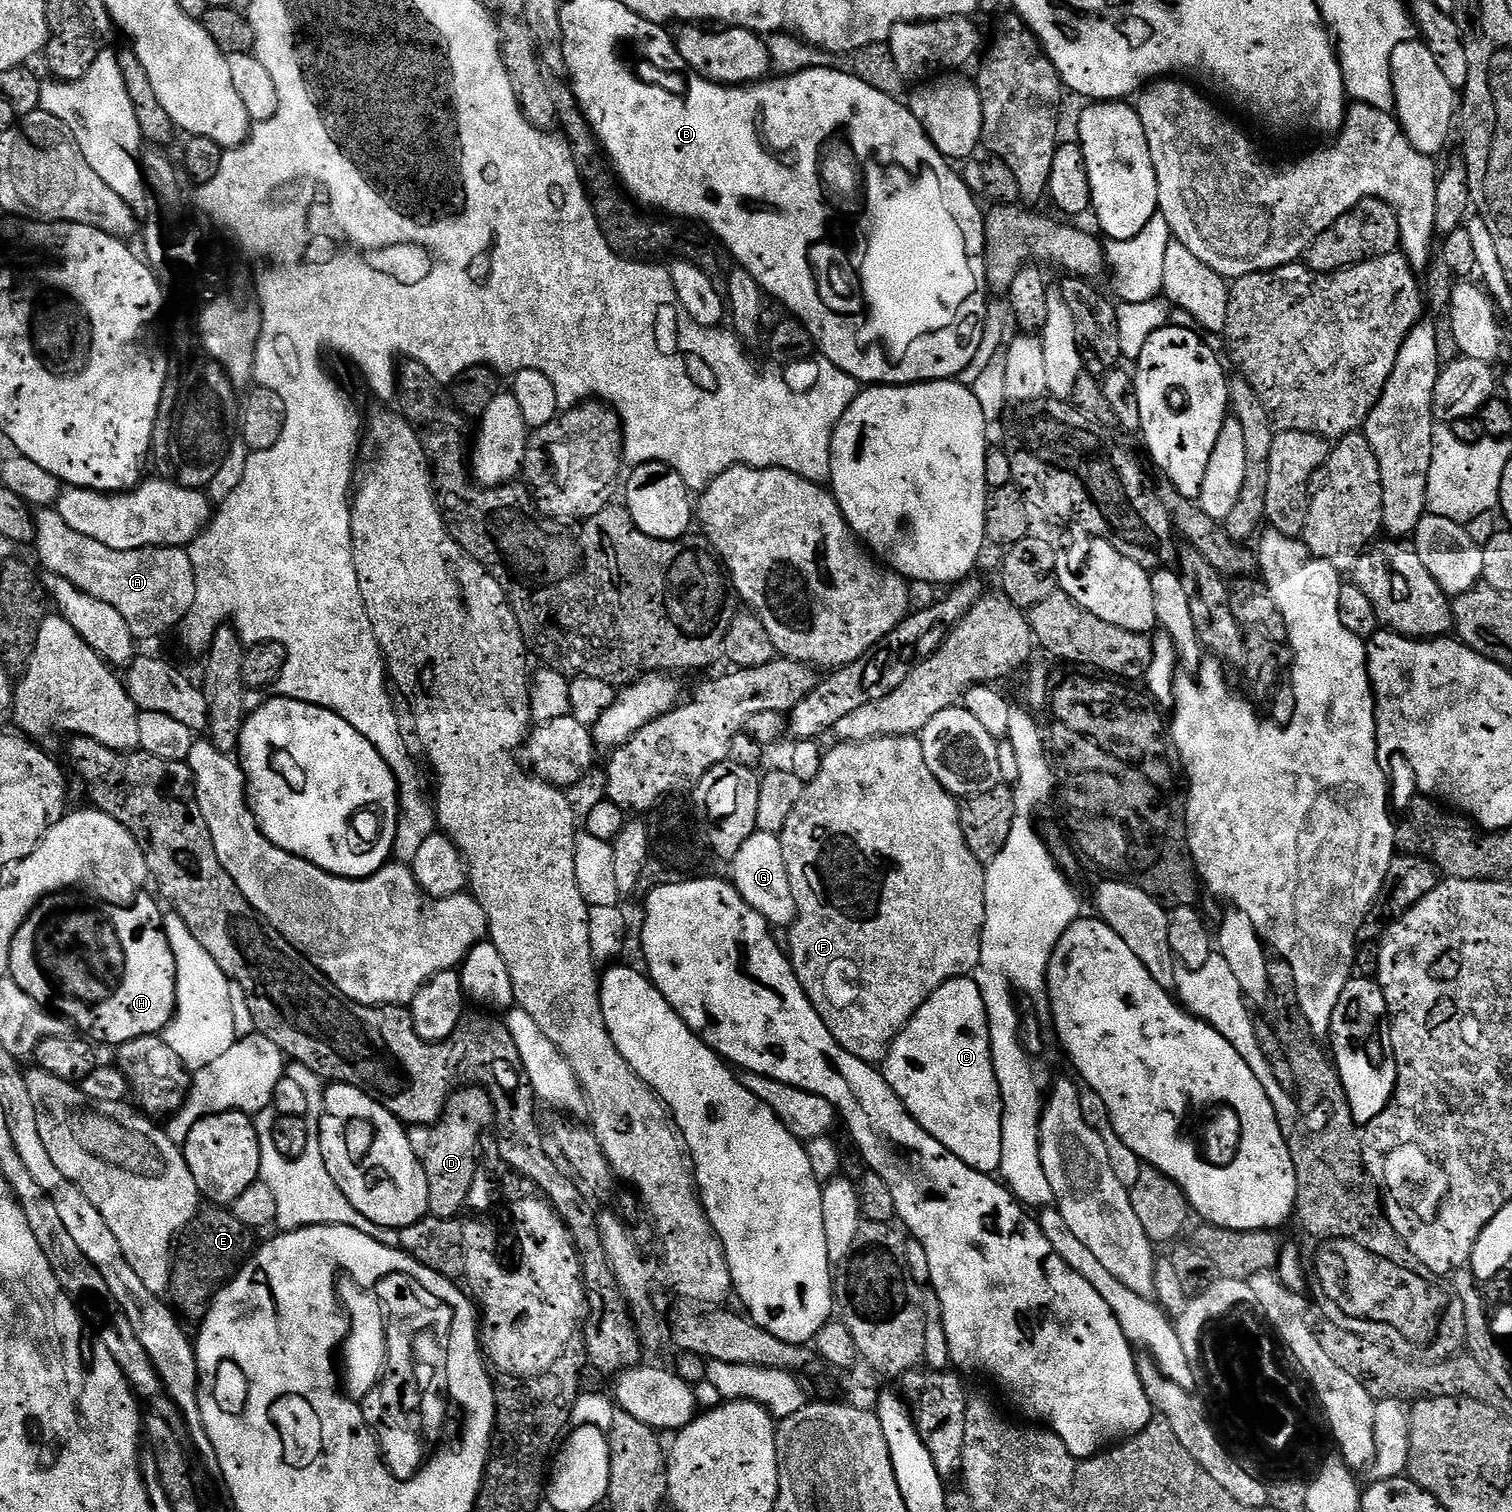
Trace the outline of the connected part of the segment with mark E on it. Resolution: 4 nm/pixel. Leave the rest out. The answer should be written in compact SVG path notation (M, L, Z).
M208 1206L196 1213L175 1245L167 1291L167 1295L172 1296L171 1307L185 1321L203 1321L217 1292L243 1268L252 1255L252 1236L253 1229L242 1226L242 1222L238 1222L238 1218L234 1218L227 1207Z

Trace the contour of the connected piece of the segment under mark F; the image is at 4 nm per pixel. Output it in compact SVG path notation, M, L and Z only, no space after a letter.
M879 736L861 744L836 742L833 745L832 749L827 749L824 752L824 761L818 770L818 778L814 778L804 786L804 797L796 803L790 818L786 818L786 826L778 834L780 845L782 846L782 854L786 858L786 870L790 874L790 890L794 890L794 902L796 903L796 921L787 929L788 944L786 943L786 951L791 959L792 969L802 986L802 990L806 990L806 994L810 998L814 1010L818 1010L822 1022L826 1022L826 1030L830 1030L830 1034L834 1034L836 1041L847 1052L854 1054L854 1058L862 1058L862 1062L880 1066L883 1065L884 1059L888 1057L890 1046L895 1042L898 1033L908 1025L910 1018L923 1006L926 998L930 998L930 994L934 994L934 990L938 990L938 986L942 986L946 981L953 980L959 976L975 973L980 961L980 939L982 938L982 926L986 918L986 878L984 877L986 868L985 865L978 862L978 858L974 856L970 846L966 844L966 838L962 834L962 826L960 825L960 804L957 797L948 793L938 782L938 778L934 778L934 774L930 774L930 766L926 766L926 758L922 754L922 746L916 736Z

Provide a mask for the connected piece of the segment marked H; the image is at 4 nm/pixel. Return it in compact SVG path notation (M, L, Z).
M148 894L137 896L131 906L100 902L89 912L80 908L72 896L75 895L48 896L36 905L26 922L22 922L14 946L10 946L8 976L18 987L26 990L34 1002L59 1014L77 1033L97 1045L119 1046L139 1036L163 1033L176 1012L176 967L170 942L164 933L165 913L160 912Z

